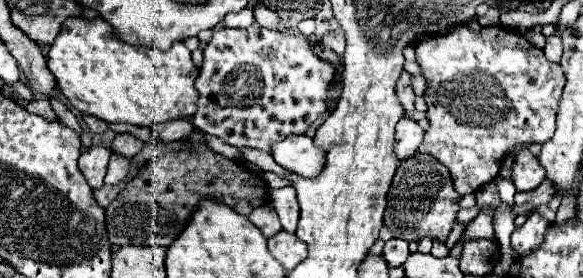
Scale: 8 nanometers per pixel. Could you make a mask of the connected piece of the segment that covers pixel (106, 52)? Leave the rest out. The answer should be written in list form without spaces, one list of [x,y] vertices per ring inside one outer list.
[[[71,17],[55,37],[47,55],[47,65],[57,79],[59,91],[75,109],[107,123],[131,123],[143,127],[195,115],[195,81],[199,73],[183,41],[175,41],[169,51],[113,41],[115,39],[107,37],[107,23],[101,17]]]

